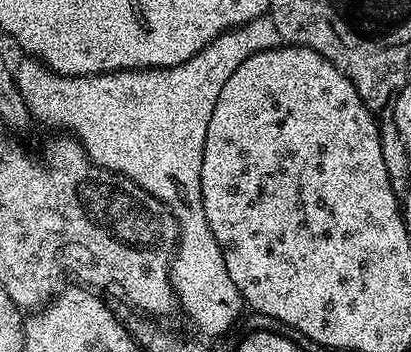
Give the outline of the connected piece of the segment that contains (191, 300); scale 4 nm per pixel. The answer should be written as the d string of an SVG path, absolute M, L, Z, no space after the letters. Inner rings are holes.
M263 16L247 22L244 26L235 26L232 30L223 30L217 38L214 38L200 52L196 52L196 56L192 56L192 60L188 60L179 66L169 66L166 70L112 70L100 74L89 74L88 76L68 76L67 74L58 74L54 70L47 68L43 63L37 60L26 60L22 67L17 67L16 77L18 79L18 87L24 96L24 100L30 109L31 119L43 122L46 126L55 126L55 131L65 132L67 135L77 138L78 142L84 149L86 155L90 157L97 166L102 166L106 170L111 170L117 174L130 178L140 188L144 188L152 196L156 196L156 200L164 202L172 212L172 216L178 222L178 248L174 252L174 258L170 261L170 283L174 285L174 297L180 310L183 310L200 329L211 336L222 336L227 333L229 326L238 318L238 313L244 310L242 293L236 288L236 284L232 284L232 276L228 276L228 268L224 264L224 256L220 244L216 244L216 236L212 236L212 228L208 228L208 220L204 216L204 200L202 199L202 189L200 188L200 168L204 160L204 140L208 132L208 120L212 120L212 108L216 104L216 96L220 96L220 88L224 88L224 80L228 80L228 76L232 76L232 72L236 72L236 68L240 68L240 64L244 64L244 60L248 60L248 56L252 56L261 50L271 50L273 46L279 45L280 39L276 32L276 24L272 24L269 16Z

